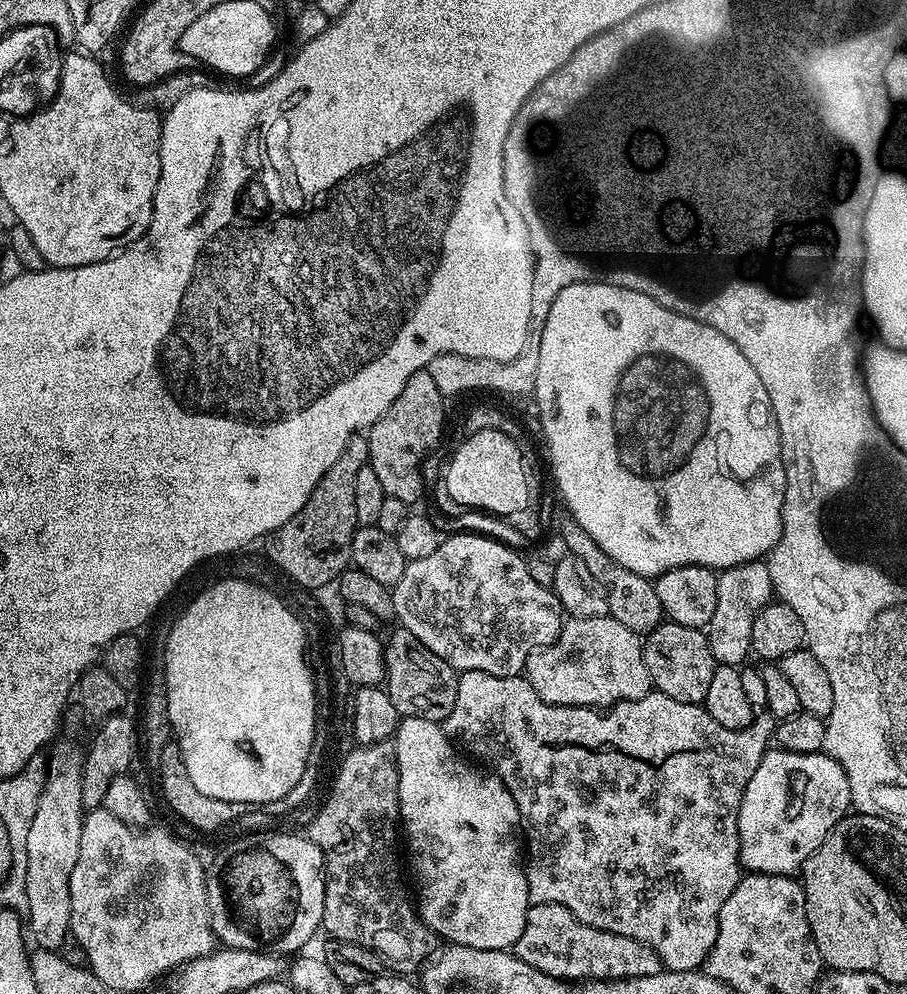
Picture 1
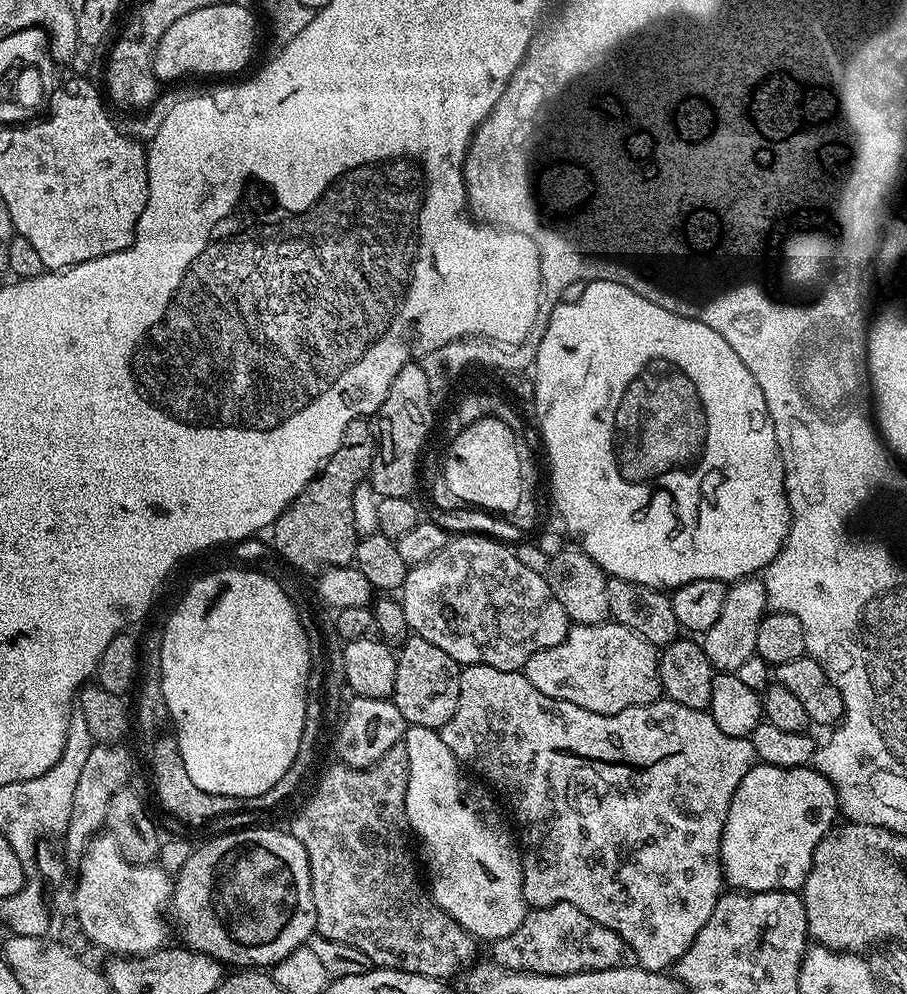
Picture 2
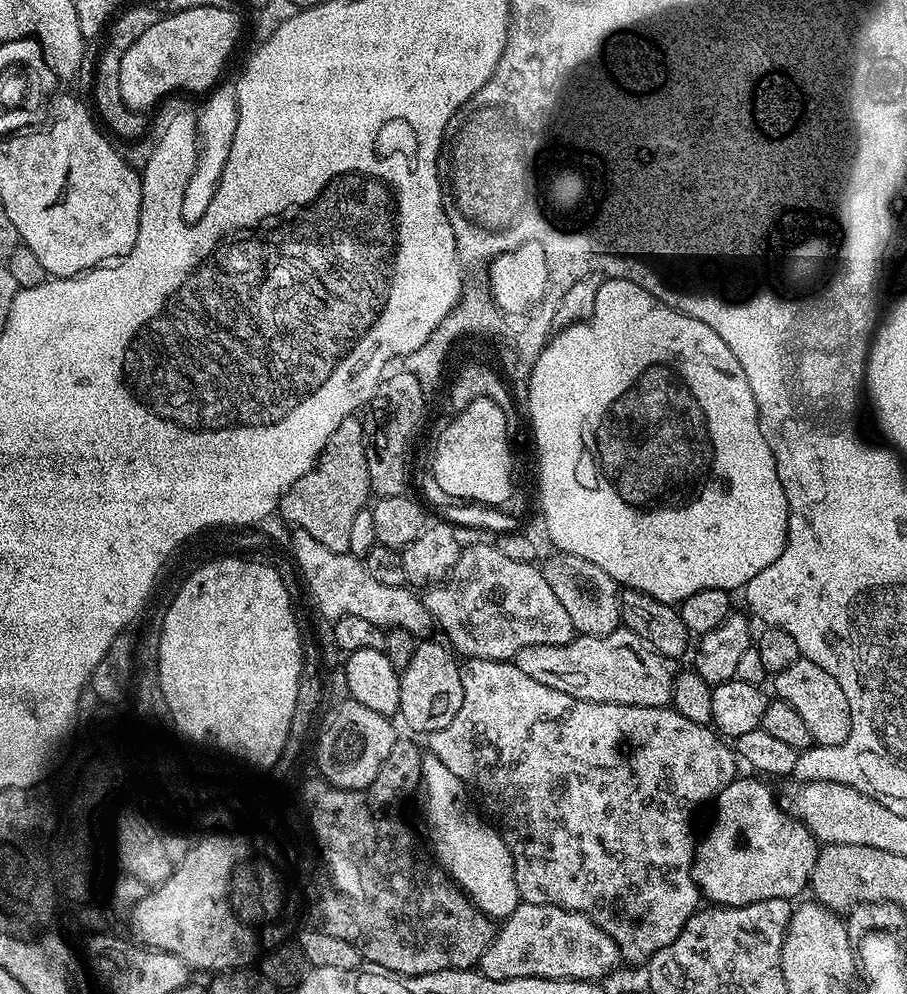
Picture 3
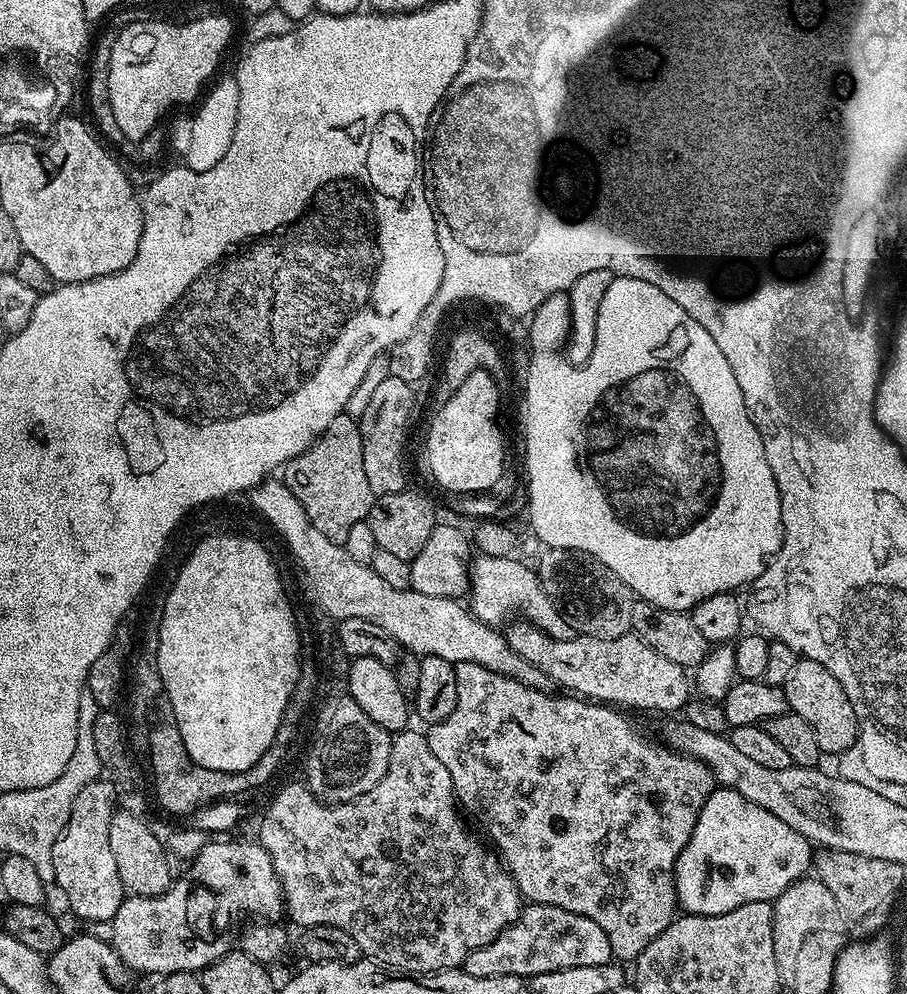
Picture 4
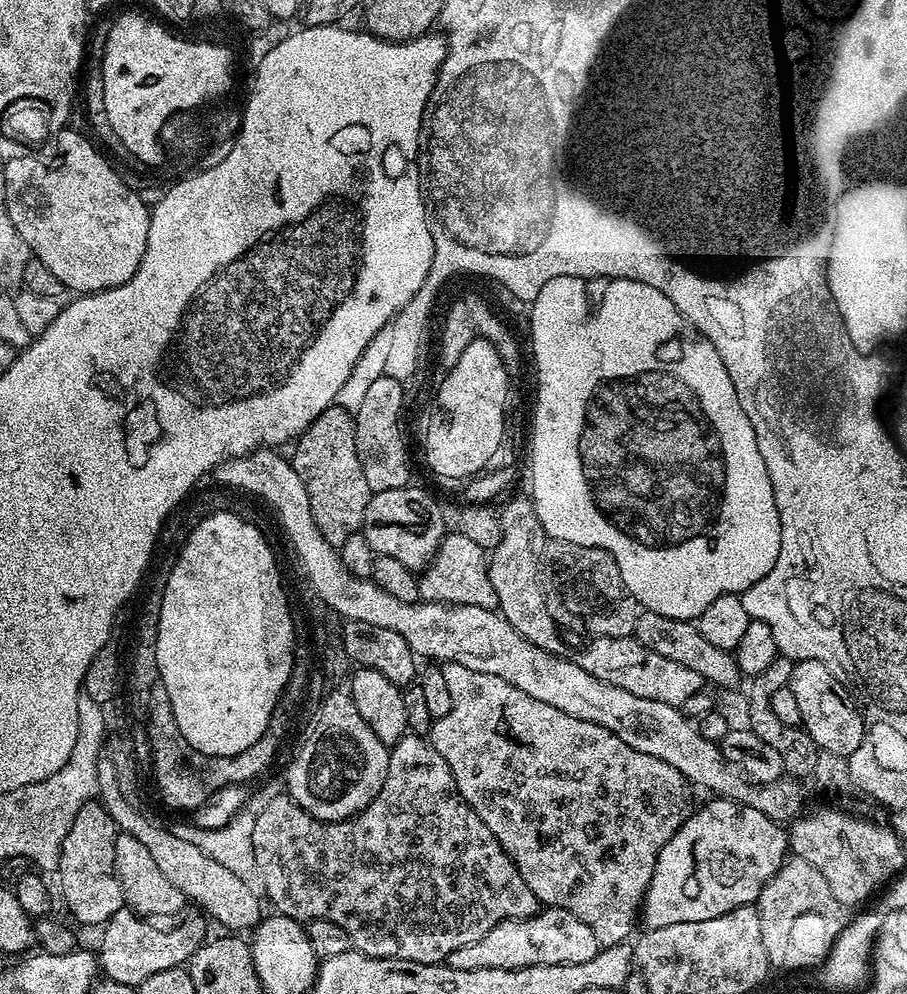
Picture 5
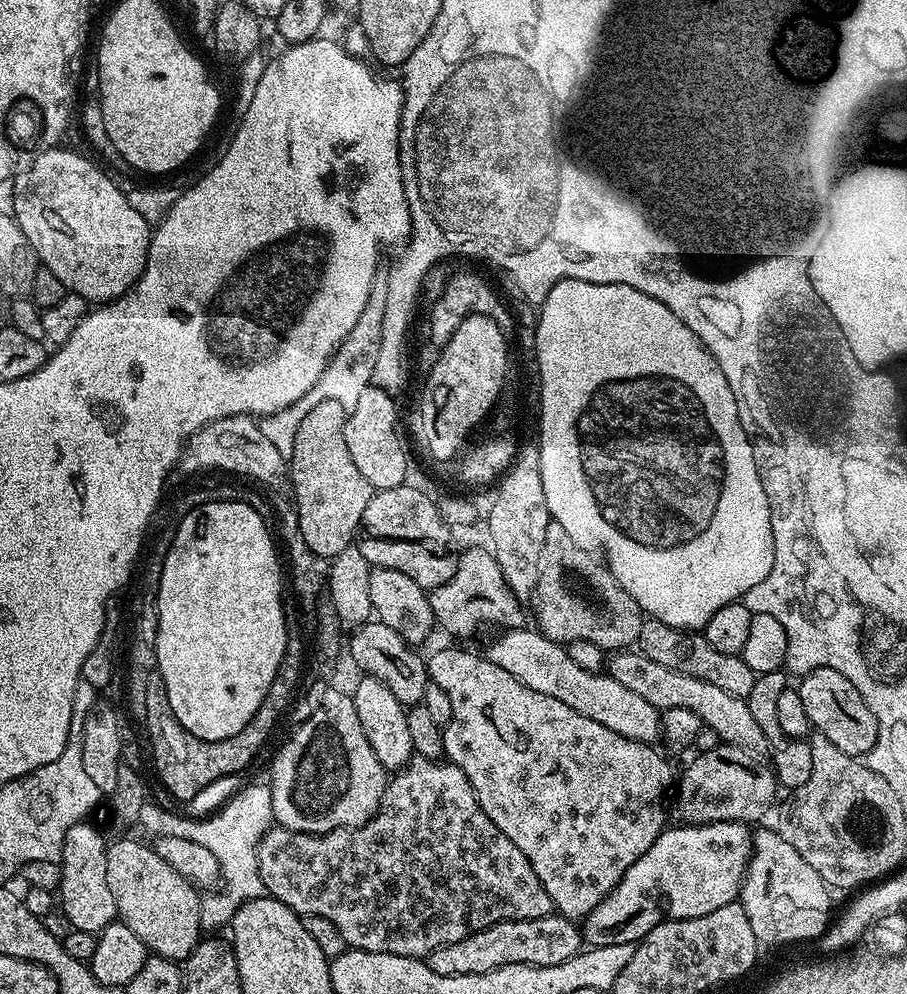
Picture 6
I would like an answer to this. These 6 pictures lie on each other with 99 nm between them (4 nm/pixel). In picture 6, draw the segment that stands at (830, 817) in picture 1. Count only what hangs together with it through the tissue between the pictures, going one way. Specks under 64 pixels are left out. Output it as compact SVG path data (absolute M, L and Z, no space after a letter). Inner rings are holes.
M731 820L730 822L714 822L713 824L681 823L679 827L665 827L660 837L654 842L654 846L650 846L650 850L646 850L646 854L642 854L642 858L638 858L638 862L634 862L634 866L630 866L626 870L626 874L622 874L615 890L605 900L598 902L598 906L594 906L594 910L590 910L590 914L584 917L582 921L582 940L585 945L597 948L598 946L614 946L615 944L636 944L643 940L646 934L650 934L650 930L654 930L654 926L658 926L662 922L702 918L702 914L714 914L714 910L719 910L721 906L733 903L739 897L740 888L744 885L744 875L748 869L748 859L752 856L752 832L749 825L742 824L739 820Z

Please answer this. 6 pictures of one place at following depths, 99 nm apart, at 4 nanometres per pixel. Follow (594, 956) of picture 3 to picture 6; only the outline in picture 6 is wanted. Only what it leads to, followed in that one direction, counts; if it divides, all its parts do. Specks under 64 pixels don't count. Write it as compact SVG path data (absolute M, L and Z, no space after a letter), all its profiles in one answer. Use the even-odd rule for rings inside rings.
M553 914L533 920L503 920L489 928L483 928L464 936L462 942L450 942L438 946L426 958L434 974L461 976L482 974L507 964L533 964L550 966L566 962L582 948L582 932L567 916Z

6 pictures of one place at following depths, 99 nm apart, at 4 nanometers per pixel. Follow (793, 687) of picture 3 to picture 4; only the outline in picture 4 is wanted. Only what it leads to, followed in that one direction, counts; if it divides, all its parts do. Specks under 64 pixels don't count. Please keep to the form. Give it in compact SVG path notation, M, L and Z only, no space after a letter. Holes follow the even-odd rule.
M797 659L793 672L786 677L782 687L790 711L808 723L814 738L818 738L821 753L839 754L856 744L860 721L854 714L854 706L850 706L850 698L846 698L846 690L842 690L838 678L834 678L826 666L813 660Z

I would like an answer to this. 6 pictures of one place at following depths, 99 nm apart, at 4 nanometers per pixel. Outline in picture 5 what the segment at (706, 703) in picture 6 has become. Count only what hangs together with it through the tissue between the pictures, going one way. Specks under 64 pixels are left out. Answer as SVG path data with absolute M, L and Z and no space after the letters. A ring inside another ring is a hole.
M597 636L589 639L579 649L578 655L578 663L582 670L586 670L586 674L602 682L610 682L610 686L630 690L630 694L638 694L638 698L654 698L658 702L682 706L686 698L701 692L706 684L696 671L689 670L678 662L670 662L670 658L654 654L654 650L646 650L646 646L642 646L632 636Z

